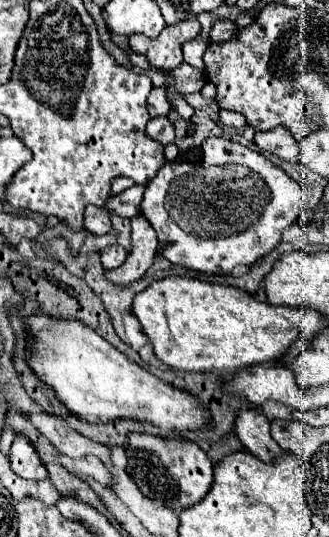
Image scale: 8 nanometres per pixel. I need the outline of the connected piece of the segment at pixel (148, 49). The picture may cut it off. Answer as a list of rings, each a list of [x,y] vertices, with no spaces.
[[[196,19],[180,21],[164,27],[160,37],[132,37],[130,49],[144,55],[158,69],[174,69],[182,63],[182,45],[200,35],[200,23]]]

